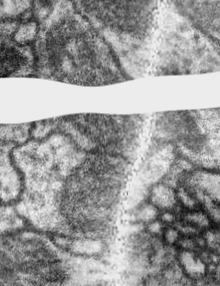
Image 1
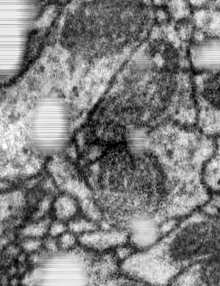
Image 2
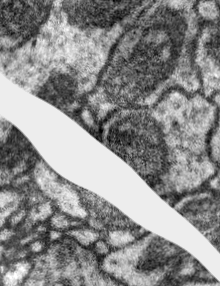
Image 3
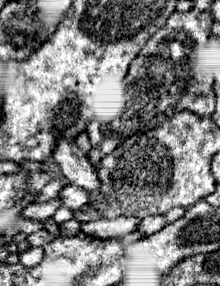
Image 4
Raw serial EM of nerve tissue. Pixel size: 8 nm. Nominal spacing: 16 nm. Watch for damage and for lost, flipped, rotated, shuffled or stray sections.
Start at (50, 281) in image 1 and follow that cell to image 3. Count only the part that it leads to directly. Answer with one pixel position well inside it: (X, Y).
(141, 269)

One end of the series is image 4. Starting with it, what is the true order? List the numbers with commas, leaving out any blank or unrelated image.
4, 2, 1, 3

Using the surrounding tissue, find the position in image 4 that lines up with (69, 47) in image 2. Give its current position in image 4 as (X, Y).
(86, 33)

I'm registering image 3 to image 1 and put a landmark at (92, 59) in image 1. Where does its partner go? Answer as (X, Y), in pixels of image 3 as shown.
(136, 51)

